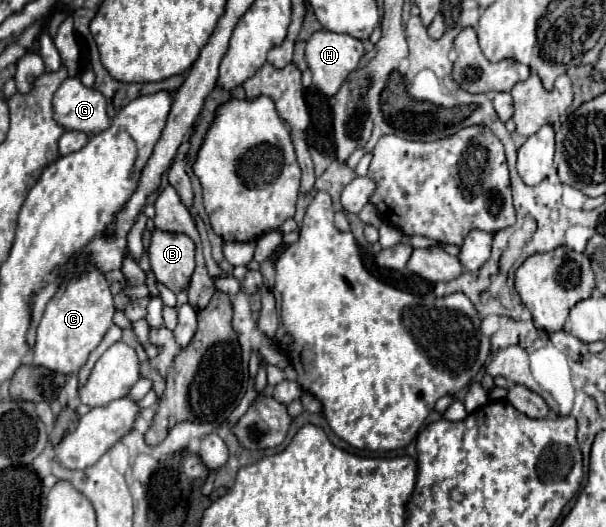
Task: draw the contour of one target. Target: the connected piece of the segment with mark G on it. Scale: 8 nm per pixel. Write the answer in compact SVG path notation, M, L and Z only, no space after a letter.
M67 77L53 95L53 117L65 131L101 133L111 125L105 109L107 99L103 99L103 93L85 87L79 77Z

